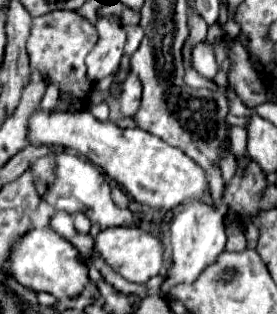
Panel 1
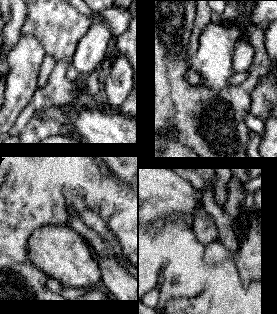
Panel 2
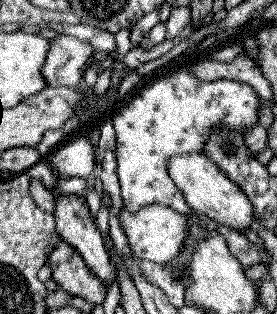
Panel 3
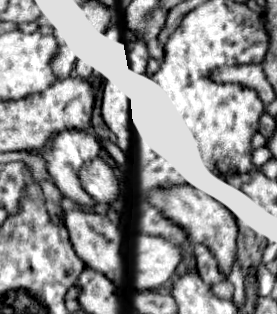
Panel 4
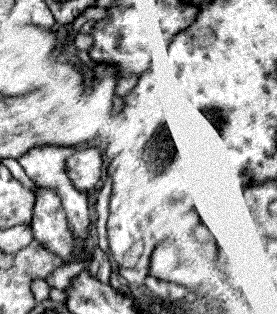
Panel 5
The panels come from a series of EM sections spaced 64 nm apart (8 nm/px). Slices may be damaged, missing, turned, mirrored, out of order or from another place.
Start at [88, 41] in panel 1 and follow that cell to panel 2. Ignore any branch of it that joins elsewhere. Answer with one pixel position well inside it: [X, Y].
[60, 26]

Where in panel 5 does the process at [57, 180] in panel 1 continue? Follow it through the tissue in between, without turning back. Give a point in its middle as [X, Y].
[85, 165]

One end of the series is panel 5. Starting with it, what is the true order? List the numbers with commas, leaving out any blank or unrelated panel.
5, 4, 3, 2, 1

